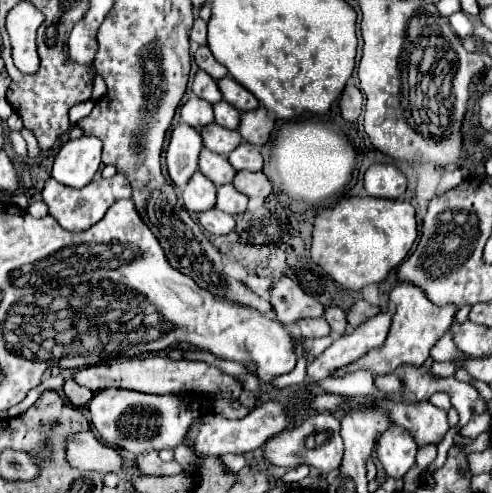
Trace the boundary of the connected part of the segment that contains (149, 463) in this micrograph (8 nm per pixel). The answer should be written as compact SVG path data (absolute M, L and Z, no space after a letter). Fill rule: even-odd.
M146 452L136 458L136 466L145 476L168 477L176 476L182 472L182 466L172 460L172 462L162 462L158 458L158 452Z

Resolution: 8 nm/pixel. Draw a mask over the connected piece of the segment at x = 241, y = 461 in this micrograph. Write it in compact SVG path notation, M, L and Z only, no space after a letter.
M222 456L222 462L224 462L226 470L230 470L230 472L240 472L240 468L244 468L248 464L244 456Z

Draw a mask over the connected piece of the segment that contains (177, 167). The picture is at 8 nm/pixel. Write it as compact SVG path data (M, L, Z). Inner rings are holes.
M178 124L172 130L166 150L166 168L174 186L182 188L186 180L190 180L190 176L198 170L198 154L202 148L202 138L192 126Z

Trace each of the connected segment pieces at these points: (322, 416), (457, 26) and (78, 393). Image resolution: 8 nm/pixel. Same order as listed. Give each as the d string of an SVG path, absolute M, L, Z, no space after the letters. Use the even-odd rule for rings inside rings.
M320 412L320 414L312 414L308 420L304 420L300 426L290 428L280 432L278 436L270 438L262 448L262 458L278 468L296 468L300 464L310 464L314 466L320 474L330 472L334 468L340 466L342 462L342 452L344 452L344 444L342 444L342 436L340 436L340 422L334 414L330 412Z
M454 12L452 16L448 16L448 20L450 20L450 26L452 26L452 30L456 32L456 36L460 40L466 40L466 38L470 38L474 34L474 24L470 22L468 14Z
M66 380L62 390L64 390L64 394L66 394L70 404L86 404L92 398L92 392L88 388L78 386L74 380Z

